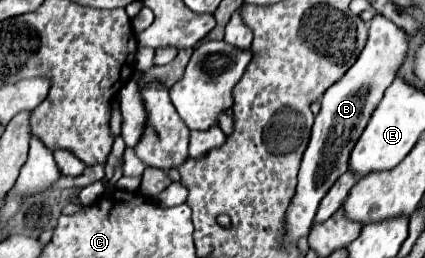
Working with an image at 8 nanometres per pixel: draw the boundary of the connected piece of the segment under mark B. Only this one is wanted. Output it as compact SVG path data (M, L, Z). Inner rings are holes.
M376 16L370 22L368 42L358 56L356 64L340 78L334 86L330 86L322 96L322 108L316 116L310 144L304 152L302 166L298 172L298 190L286 214L286 242L296 242L302 236L308 236L310 226L314 222L314 214L318 210L318 202L326 196L330 186L348 170L350 150L358 142L362 130L366 128L372 112L380 104L386 88L396 78L396 72L404 64L408 54L408 36L394 22L384 16Z

